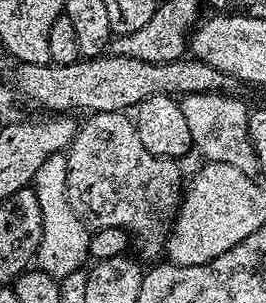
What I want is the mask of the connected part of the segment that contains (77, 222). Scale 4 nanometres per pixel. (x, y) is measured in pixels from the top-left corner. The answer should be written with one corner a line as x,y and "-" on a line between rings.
59,153
48,157
48,161
44,161
40,169
36,169
36,177
32,184
42,214
42,240
36,254
36,263
41,270
59,281
65,280
65,275
72,274
85,261
86,254
90,251
91,232
66,200
67,181
68,161
65,154

